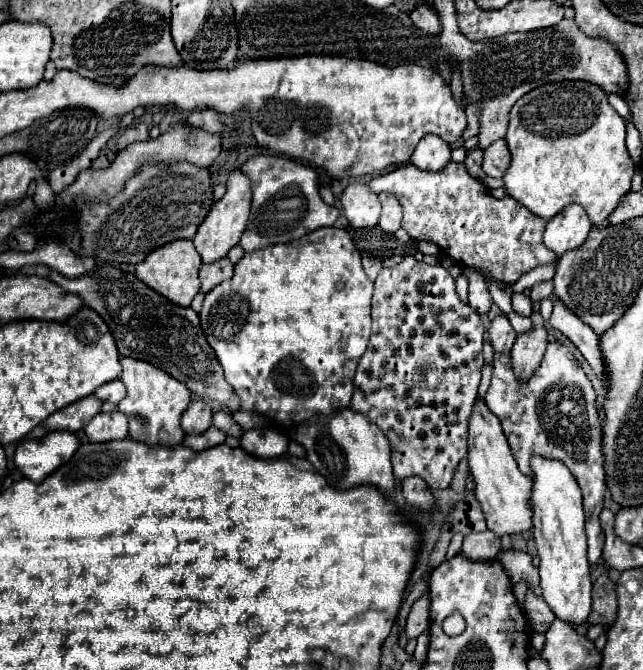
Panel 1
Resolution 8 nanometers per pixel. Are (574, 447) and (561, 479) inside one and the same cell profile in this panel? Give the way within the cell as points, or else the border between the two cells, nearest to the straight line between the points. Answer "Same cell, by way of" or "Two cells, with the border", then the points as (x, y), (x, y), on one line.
Two cells, with the border (541, 456), (548, 460), (559, 460), (571, 471), (571, 475), (575, 477), (575, 481), (579, 484), (582, 498)

